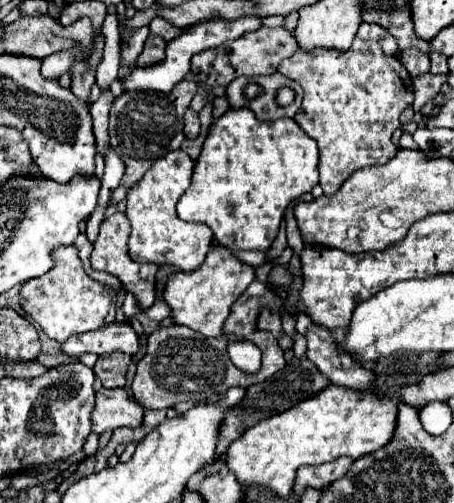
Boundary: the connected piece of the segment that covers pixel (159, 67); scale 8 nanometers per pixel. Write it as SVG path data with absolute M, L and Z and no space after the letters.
M240 17L234 21L226 21L226 19L208 19L208 21L200 21L194 23L192 27L182 29L182 33L172 39L168 43L168 57L158 61L156 65L148 65L148 67L136 67L132 69L124 79L120 79L122 89L124 91L140 91L140 89L154 89L160 93L170 93L190 71L190 61L196 53L202 53L206 49L214 49L224 45L226 41L236 41L238 37L242 37L248 31L256 31L262 27L262 17Z

